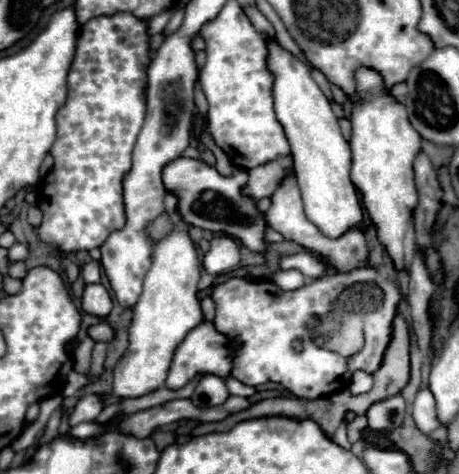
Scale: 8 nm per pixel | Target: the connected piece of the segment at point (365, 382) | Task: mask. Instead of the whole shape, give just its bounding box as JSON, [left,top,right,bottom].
[349,370,373,394]

